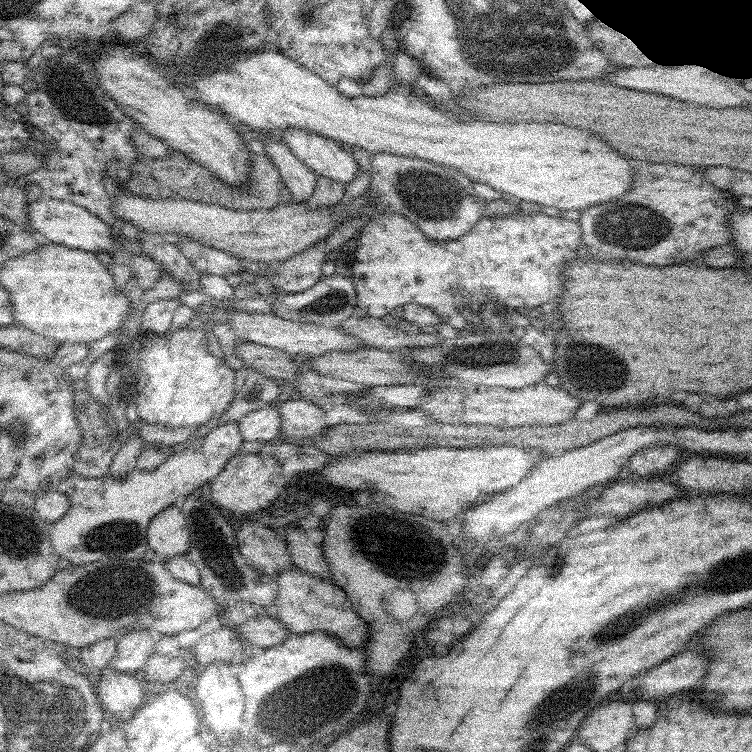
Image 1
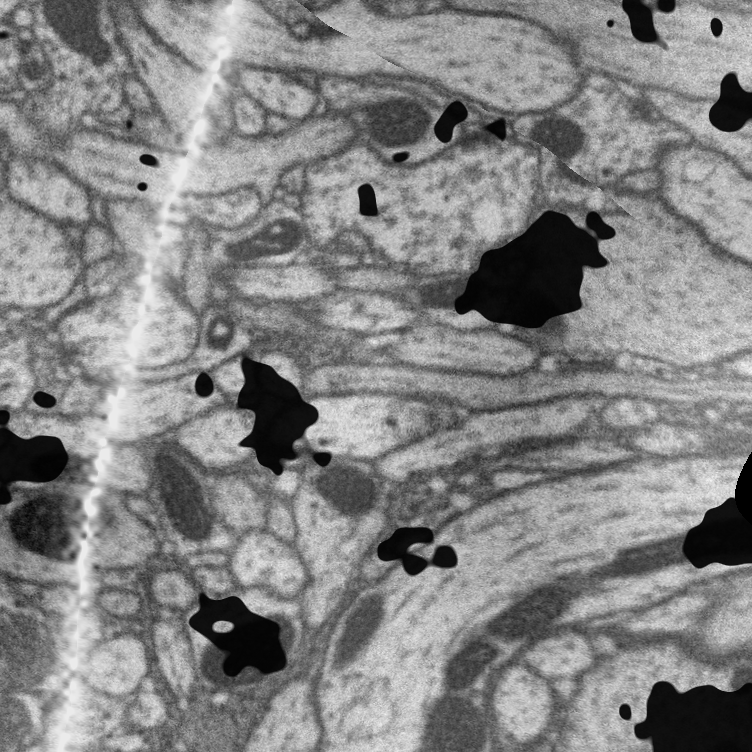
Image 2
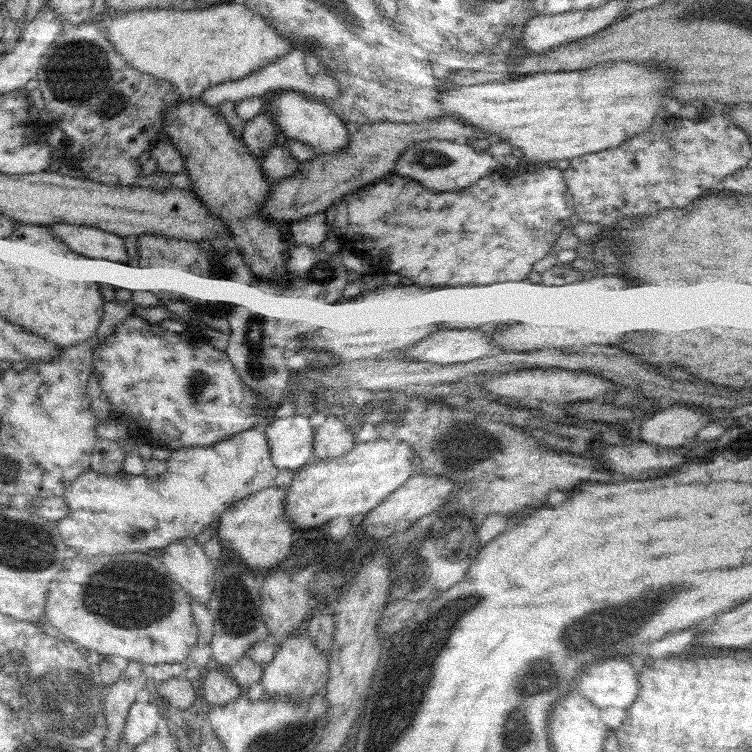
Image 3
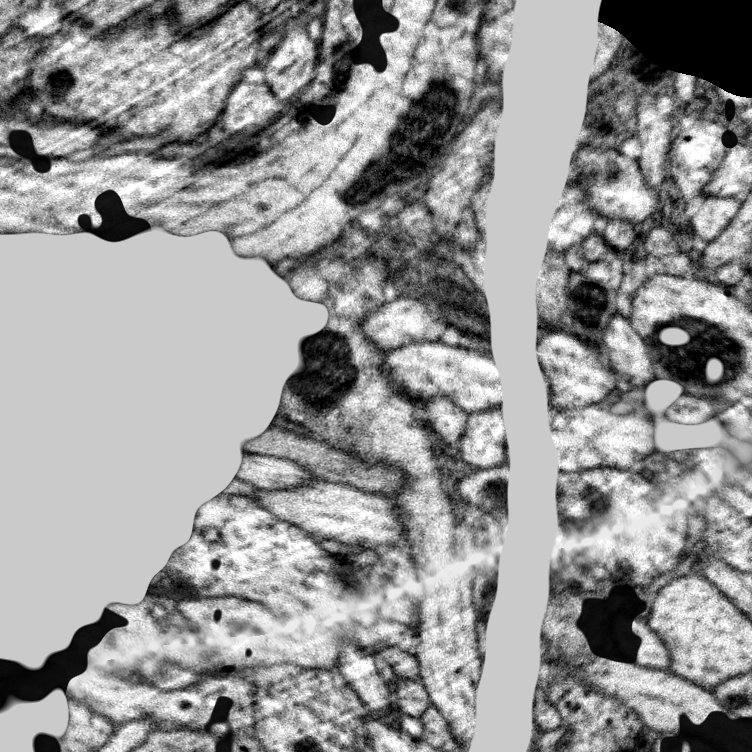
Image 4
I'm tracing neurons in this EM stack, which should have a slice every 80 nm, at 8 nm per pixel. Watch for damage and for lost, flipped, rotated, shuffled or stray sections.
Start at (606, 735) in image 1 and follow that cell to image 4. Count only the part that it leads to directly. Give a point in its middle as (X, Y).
(250, 105)

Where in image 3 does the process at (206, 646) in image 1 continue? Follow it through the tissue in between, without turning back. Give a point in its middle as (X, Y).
(218, 687)

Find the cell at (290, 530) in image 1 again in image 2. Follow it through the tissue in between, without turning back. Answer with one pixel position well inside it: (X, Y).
(280, 522)

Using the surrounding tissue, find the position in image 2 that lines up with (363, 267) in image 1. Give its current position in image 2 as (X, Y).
(306, 199)

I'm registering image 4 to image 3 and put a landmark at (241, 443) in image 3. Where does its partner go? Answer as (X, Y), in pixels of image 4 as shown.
(573, 460)

